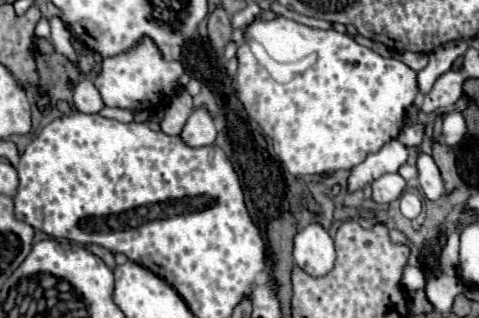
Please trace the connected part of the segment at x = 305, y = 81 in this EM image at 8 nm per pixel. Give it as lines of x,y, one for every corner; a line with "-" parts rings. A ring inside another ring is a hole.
276,16
274,20
256,18
246,26
244,44
238,46
236,58
238,98
246,114
256,120
268,138
272,138
274,152
294,176
352,170
370,152
378,152
386,142
398,138
404,124
404,112
418,94
416,72
404,62
382,58
370,48
360,46
348,34
316,30
284,16

